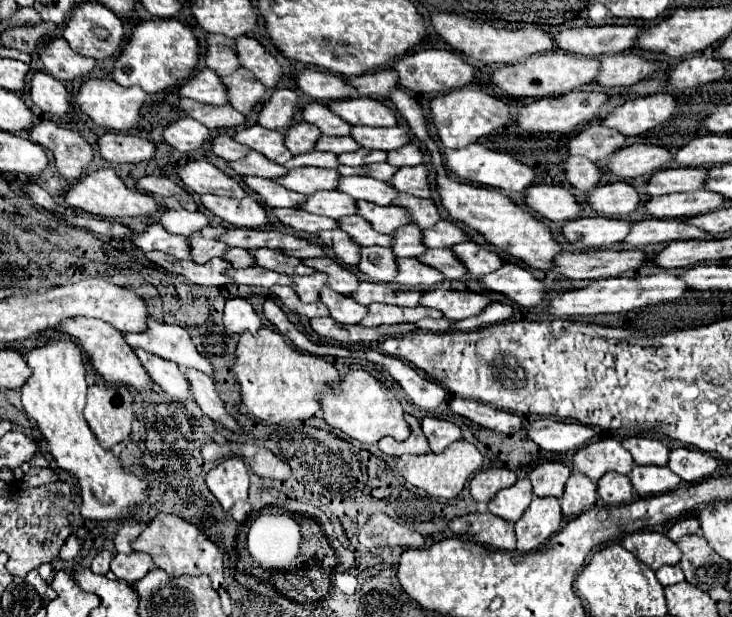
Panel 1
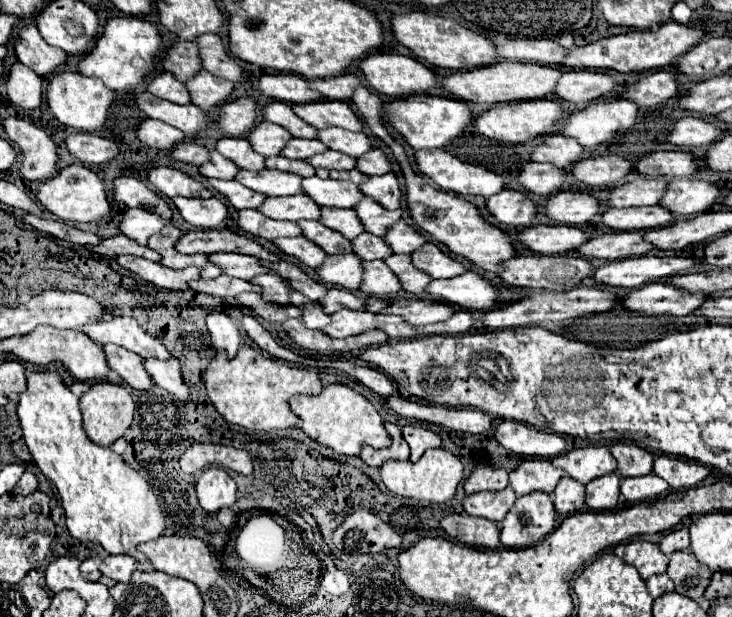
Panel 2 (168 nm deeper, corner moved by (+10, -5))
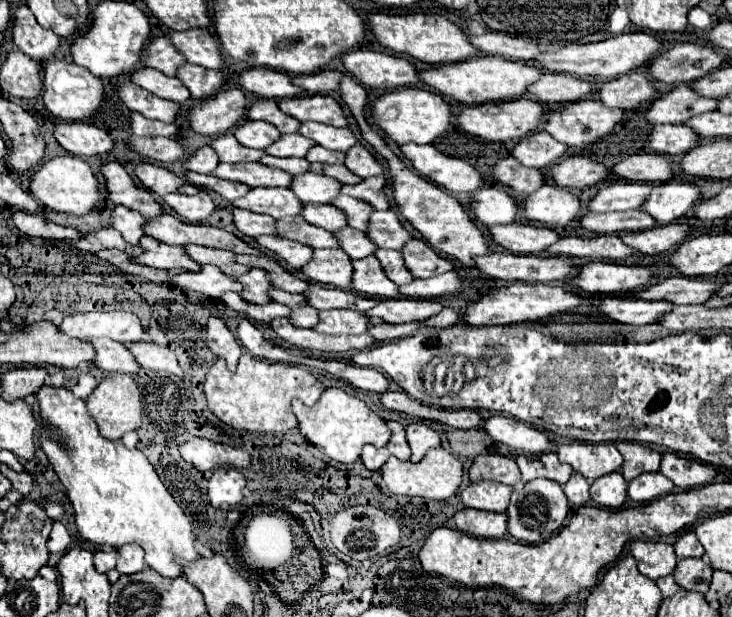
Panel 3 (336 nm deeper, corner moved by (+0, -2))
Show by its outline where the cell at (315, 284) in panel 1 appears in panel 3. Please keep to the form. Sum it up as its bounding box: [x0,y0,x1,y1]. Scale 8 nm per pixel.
[236,269,272,305]

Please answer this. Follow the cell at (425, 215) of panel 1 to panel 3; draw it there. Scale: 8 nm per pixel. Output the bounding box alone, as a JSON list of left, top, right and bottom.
[332,195,374,231]

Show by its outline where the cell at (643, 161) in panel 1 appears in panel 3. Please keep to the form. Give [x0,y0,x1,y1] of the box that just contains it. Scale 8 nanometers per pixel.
[550,157,608,187]

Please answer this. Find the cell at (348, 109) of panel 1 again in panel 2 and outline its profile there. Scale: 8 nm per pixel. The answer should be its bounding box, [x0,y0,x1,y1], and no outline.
[292,100,364,132]

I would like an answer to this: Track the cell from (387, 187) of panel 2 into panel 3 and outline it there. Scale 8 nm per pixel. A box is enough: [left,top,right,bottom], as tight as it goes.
[340,175,388,209]

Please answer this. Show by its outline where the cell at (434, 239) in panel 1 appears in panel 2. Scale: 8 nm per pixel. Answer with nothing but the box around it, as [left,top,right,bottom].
[384,220,428,254]

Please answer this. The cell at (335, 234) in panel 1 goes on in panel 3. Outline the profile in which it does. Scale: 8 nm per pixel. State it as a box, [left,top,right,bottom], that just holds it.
[256,235,312,269]

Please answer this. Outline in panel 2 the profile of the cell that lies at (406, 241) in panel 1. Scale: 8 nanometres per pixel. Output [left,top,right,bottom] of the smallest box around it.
[352,232,394,260]

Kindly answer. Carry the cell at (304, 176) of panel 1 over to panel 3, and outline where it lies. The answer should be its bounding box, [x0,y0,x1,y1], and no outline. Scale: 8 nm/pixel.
[212,163,292,187]

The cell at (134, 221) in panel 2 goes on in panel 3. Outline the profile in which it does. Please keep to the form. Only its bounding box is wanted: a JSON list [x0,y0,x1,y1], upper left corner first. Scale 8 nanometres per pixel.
[110,205,144,245]

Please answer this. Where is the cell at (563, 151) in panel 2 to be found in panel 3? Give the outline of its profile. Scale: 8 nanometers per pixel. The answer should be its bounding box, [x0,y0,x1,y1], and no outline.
[510,131,566,169]

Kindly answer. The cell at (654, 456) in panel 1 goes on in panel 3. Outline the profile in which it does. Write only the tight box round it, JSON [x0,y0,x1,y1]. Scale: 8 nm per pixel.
[616,441,660,481]

